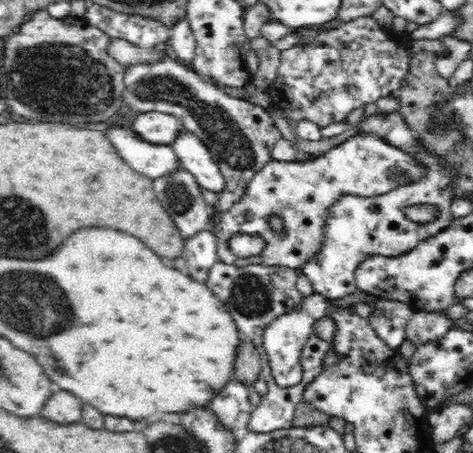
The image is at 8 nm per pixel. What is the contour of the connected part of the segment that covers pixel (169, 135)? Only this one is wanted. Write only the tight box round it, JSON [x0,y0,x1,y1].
[132,112,182,145]

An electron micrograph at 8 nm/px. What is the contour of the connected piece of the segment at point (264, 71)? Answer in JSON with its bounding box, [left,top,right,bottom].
[250,34,281,91]

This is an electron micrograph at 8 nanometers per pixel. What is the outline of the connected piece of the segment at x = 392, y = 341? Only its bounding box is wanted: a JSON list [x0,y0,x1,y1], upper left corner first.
[368,299,414,349]

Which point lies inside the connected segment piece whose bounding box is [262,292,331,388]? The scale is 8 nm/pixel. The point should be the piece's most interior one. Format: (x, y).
(283, 339)

